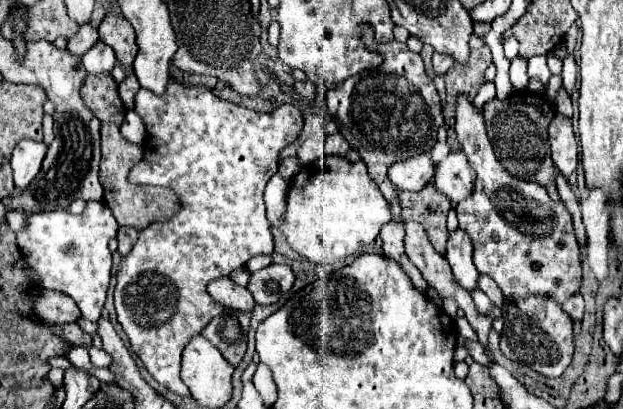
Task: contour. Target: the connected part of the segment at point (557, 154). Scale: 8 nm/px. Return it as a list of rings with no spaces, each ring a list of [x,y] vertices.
[[[556,113],[550,127],[550,147],[552,147],[552,161],[560,169],[564,177],[576,171],[578,165],[578,143],[574,137],[574,129],[568,117]]]

